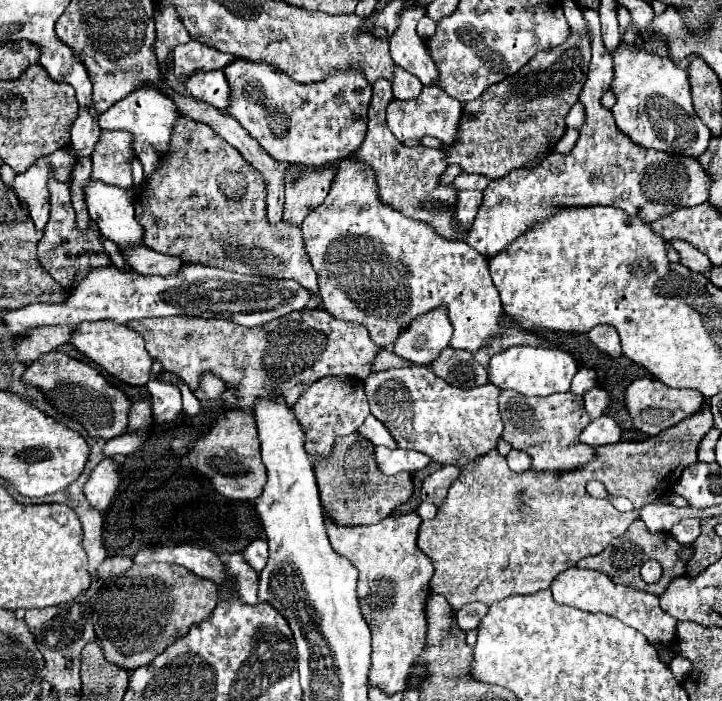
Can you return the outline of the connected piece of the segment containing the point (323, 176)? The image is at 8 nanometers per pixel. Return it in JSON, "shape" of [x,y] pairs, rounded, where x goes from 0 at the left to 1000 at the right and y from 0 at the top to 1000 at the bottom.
{"shape":[[[463,241],[421,247],[410,258],[396,252],[396,290],[391,315],[399,321],[418,321],[421,310],[452,284],[460,255]]]}

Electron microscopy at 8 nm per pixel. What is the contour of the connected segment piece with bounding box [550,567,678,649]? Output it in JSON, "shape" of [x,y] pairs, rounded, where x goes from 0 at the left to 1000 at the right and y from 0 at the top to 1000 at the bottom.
{"shape":[[[789,809],[781,817],[776,817],[765,835],[765,849],[767,857],[778,860],[778,863],[789,863],[806,872],[817,872],[817,874],[839,874],[848,877],[853,883],[859,883],[861,889],[878,894],[881,900],[886,900],[903,923],[914,923],[922,920],[928,926],[936,923],[936,883],[928,880],[922,872],[914,869],[911,852],[878,837],[867,837],[867,835],[850,835],[848,826],[834,817],[834,815],[812,815],[812,812],[801,812],[801,809]]]}

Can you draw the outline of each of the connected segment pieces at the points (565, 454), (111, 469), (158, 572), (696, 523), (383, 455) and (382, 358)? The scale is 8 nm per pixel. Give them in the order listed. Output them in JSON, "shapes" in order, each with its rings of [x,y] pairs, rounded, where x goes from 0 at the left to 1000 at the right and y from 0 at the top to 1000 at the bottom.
{"shapes":[[[[709,555],[693,561],[693,589],[698,601],[695,626],[712,641],[737,652],[737,669],[784,675],[803,669],[823,655],[823,638],[803,632],[806,612],[820,601],[809,583],[809,569],[795,561],[767,561],[762,566],[723,566]]],[[[141,655],[127,669],[127,675],[116,692],[116,709],[125,718],[125,723],[144,729],[152,720],[152,712],[158,709],[163,692],[166,692],[163,663],[155,655]]],[[[208,803],[208,806],[183,806],[163,823],[152,823],[144,829],[144,840],[139,837],[127,849],[127,886],[133,897],[133,909],[144,929],[147,943],[183,957],[199,949],[208,949],[216,934],[222,934],[233,920],[244,912],[255,909],[266,892],[285,886],[302,860],[299,835],[280,823],[269,823],[269,817],[233,803]]],[[[950,739],[936,746],[928,762],[943,776],[958,776],[970,762],[972,742]]],[[[518,638],[521,663],[532,678],[548,678],[554,672],[579,672],[596,660],[596,655],[584,646],[571,646],[568,641],[535,641]]],[[[526,501],[524,509],[515,512],[514,531],[522,531],[535,526],[543,526],[543,524],[565,524],[551,506],[546,506],[543,501]]]]}

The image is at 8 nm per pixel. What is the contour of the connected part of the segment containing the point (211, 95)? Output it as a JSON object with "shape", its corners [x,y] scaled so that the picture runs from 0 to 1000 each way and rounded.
{"shape":[[[307,101],[271,104],[255,118],[255,124],[269,141],[285,144],[299,155],[313,155],[313,144],[319,141],[319,124]]]}

